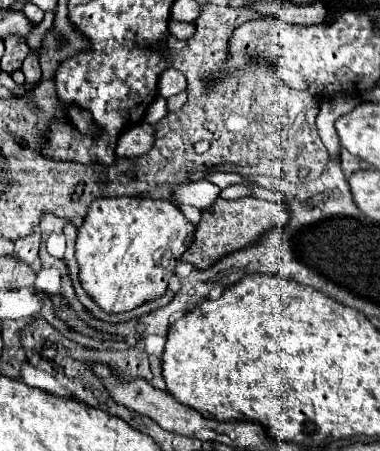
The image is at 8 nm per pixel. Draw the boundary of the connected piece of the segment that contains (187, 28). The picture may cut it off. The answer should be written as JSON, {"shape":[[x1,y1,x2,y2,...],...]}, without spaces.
{"shape":[[170,21,170,23,168,23,168,31,170,31,170,35,172,35,172,37,176,37,176,39,190,39,190,37,194,35,196,27,194,27,194,23]]}

